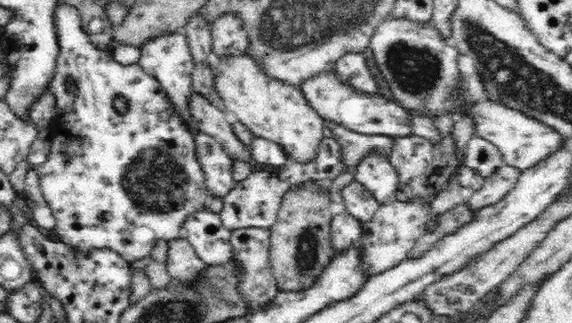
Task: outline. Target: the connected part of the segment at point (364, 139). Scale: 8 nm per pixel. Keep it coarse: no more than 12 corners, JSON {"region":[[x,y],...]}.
{"region":[[326,118],[343,173],[372,151],[389,157],[390,137],[356,133]]}

